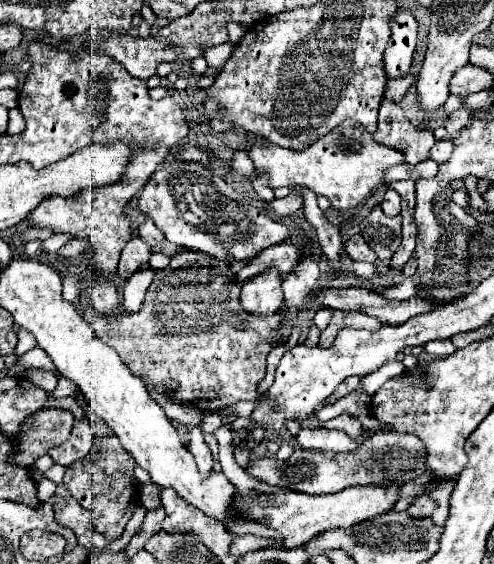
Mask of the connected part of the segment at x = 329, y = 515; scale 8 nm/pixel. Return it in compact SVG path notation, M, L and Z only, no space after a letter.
M220 426L214 434L220 444L218 460L222 464L222 472L234 484L234 496L232 496L232 502L236 504L234 508L258 508L256 520L260 520L260 524L264 524L266 528L278 532L282 538L282 546L286 546L286 548L300 546L318 532L324 532L330 528L340 528L340 526L354 526L372 516L390 512L396 504L396 494L398 494L396 486L392 486L392 488L356 486L356 488L348 488L344 492L336 492L336 494L322 494L322 496L312 494L310 496L310 494L296 492L290 488L258 482L258 478L250 476L244 468L240 468L236 464L232 432L226 426Z

